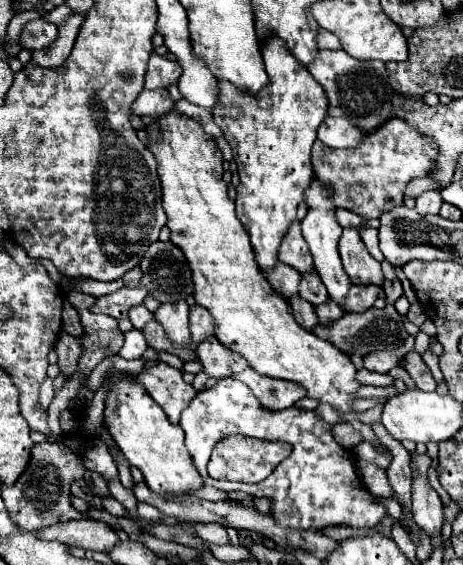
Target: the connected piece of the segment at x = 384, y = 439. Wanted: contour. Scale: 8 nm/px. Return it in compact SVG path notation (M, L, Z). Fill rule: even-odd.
M373 423L373 431L377 433L379 441L391 449L391 465L387 467L387 477L389 477L389 485L393 487L395 491L395 499L399 501L401 507L407 507L411 509L411 485L413 485L413 479L411 479L411 469L409 469L409 459L411 455L407 453L407 449L395 441L381 423Z

